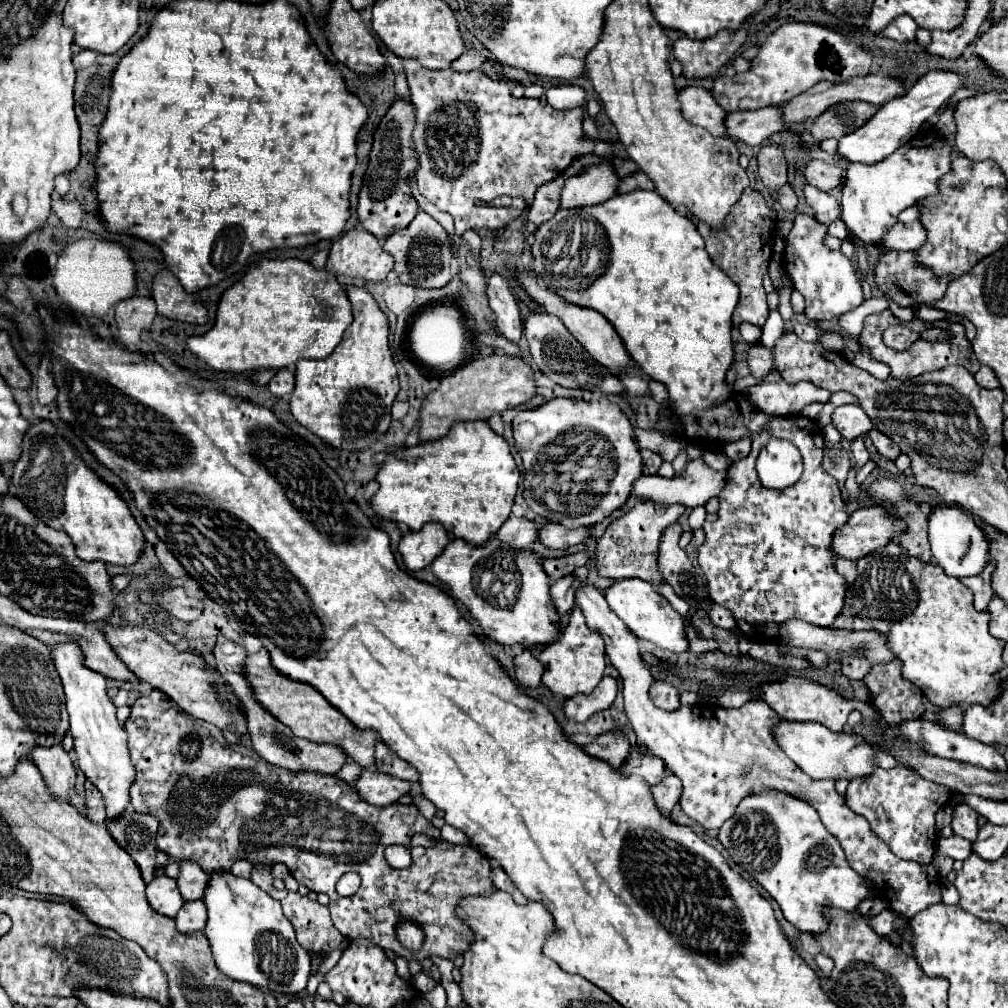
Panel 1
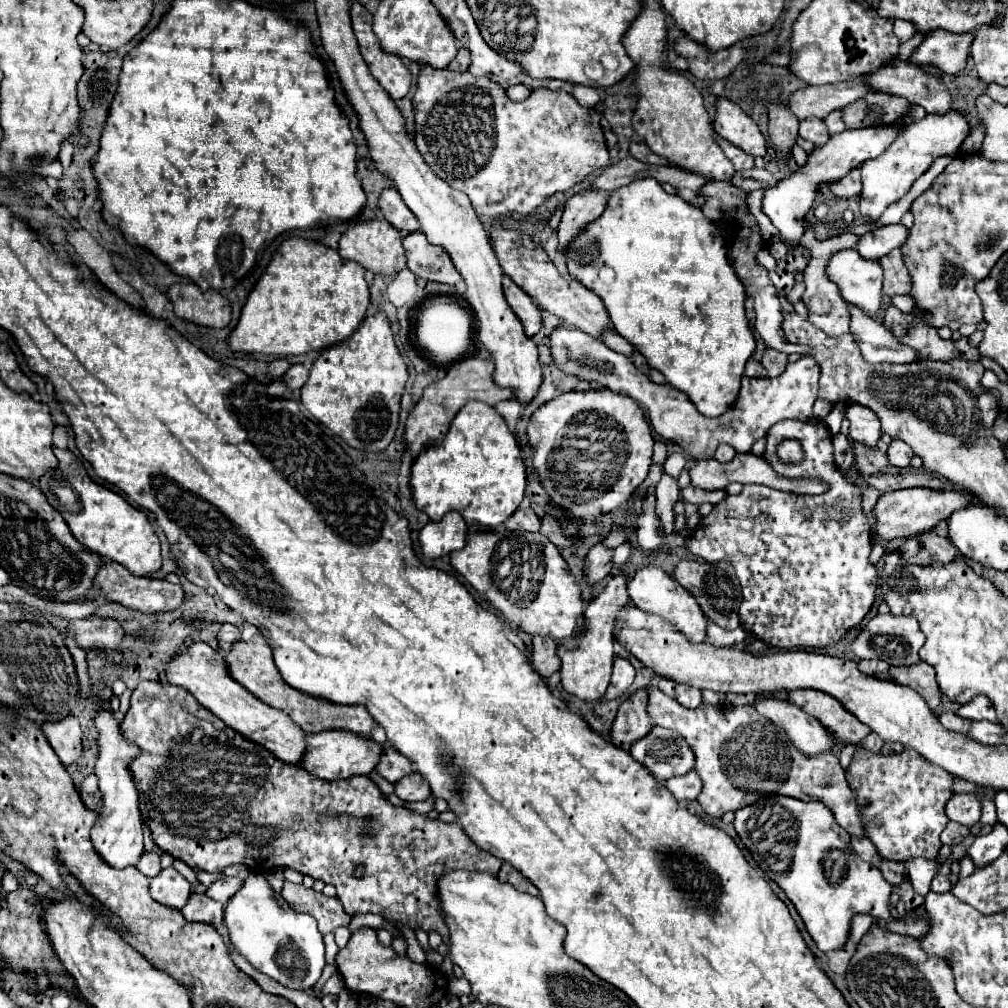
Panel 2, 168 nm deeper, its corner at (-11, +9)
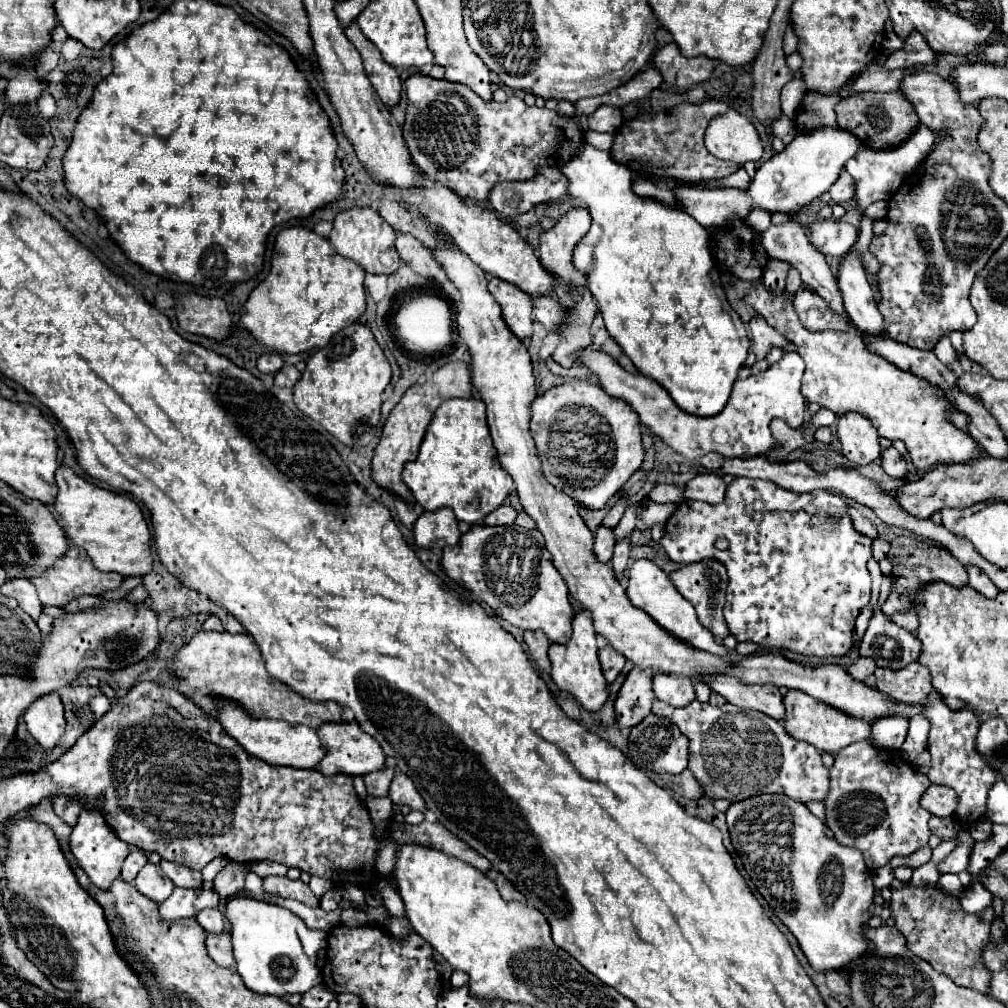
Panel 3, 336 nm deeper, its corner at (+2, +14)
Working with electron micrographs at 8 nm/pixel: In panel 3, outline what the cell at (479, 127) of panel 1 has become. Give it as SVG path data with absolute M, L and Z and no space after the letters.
M413 74L405 80L405 94L407 118L403 124L403 138L415 164L425 176L451 188L459 198L485 202L489 200L489 190L501 182L525 182L525 178L533 178L541 166L563 166L585 140L577 118L561 116L557 110L545 106L527 106L519 96L509 96L503 104L495 100L485 102L465 84L435 80L423 74Z

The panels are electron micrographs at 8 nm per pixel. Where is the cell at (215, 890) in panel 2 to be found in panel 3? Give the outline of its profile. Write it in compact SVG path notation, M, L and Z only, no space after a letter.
M227 862L227 866L215 876L213 890L219 894L219 898L231 898L231 894L243 890L243 880L247 872L249 872L247 864Z

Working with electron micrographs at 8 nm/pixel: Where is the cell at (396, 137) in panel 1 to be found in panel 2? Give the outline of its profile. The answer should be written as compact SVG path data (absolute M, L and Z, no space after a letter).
M390 187L382 193L380 211L384 213L384 219L388 223L392 223L394 227L398 227L404 235L418 231L418 221L414 219L414 215L410 215L410 211L406 211L406 203L402 203L402 199L398 199L398 193L394 191L394 187Z

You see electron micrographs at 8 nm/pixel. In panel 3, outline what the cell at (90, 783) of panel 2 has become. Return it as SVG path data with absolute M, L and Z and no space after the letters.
M55 796L55 802L53 802L53 808L57 812L59 818L63 818L67 824L75 824L77 822L77 816L81 814L83 810L83 804L79 798L69 798L69 796Z

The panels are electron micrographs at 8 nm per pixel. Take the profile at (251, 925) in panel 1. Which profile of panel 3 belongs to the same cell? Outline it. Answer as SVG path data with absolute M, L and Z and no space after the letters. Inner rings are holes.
M237 896L225 902L225 918L231 924L231 942L237 972L241 974L249 990L257 994L287 996L307 992L321 982L321 972L317 968L315 954L319 948L327 946L325 930L311 930L291 910L245 896ZM289 962L291 974L279 974L281 968L289 970Z

